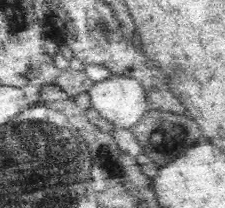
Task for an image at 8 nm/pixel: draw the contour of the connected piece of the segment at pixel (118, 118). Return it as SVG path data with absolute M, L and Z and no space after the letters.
M112 75L88 91L90 102L102 118L114 127L131 129L149 109L142 82L124 75Z

